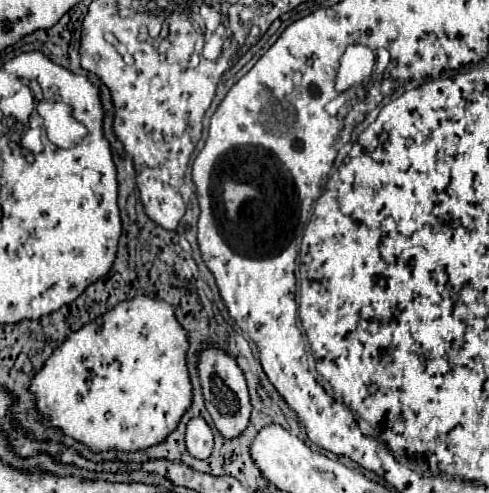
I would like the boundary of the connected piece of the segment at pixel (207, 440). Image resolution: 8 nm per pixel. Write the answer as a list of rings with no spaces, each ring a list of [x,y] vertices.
[[[193,417],[187,423],[185,431],[187,451],[197,459],[207,459],[213,451],[213,433],[203,417]]]

